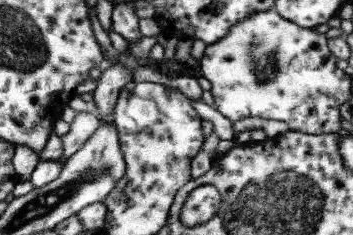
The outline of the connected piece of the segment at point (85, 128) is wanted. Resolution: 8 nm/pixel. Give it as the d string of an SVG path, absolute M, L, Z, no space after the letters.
M77 113L71 122L70 132L61 136L64 143L64 154L59 160L64 163L73 154L76 154L102 125L103 121L92 113Z

